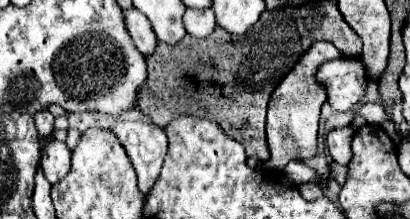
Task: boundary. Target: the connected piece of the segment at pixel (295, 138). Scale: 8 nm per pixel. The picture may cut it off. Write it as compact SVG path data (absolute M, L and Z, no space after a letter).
M316 42L286 74L286 78L276 86L268 104L266 118L266 142L270 150L270 160L264 162L264 168L282 170L290 160L308 160L316 154L316 132L320 106L324 104L324 88L316 84L316 68L328 60L336 60L342 54L328 42Z

